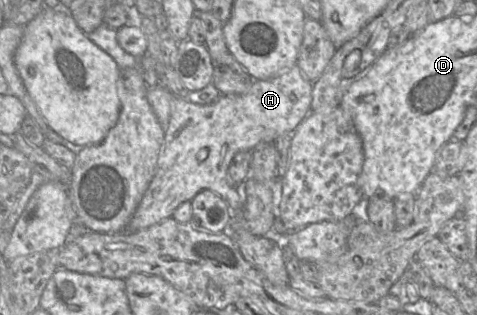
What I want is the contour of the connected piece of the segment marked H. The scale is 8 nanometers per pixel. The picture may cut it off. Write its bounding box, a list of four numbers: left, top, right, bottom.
[125,65,313,232]

